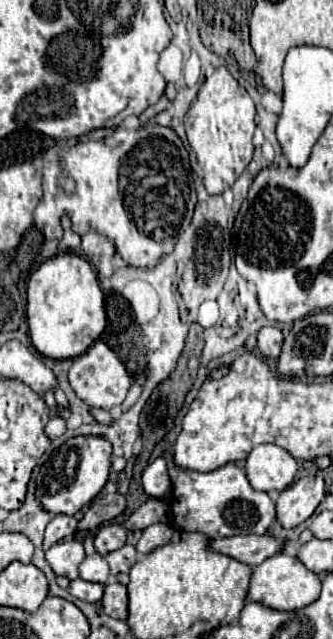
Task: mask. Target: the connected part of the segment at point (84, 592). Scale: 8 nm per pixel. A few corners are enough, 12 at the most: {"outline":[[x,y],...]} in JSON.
{"outline":[[83,579],[71,581],[67,589],[73,597],[97,603],[103,597],[103,585]]}

